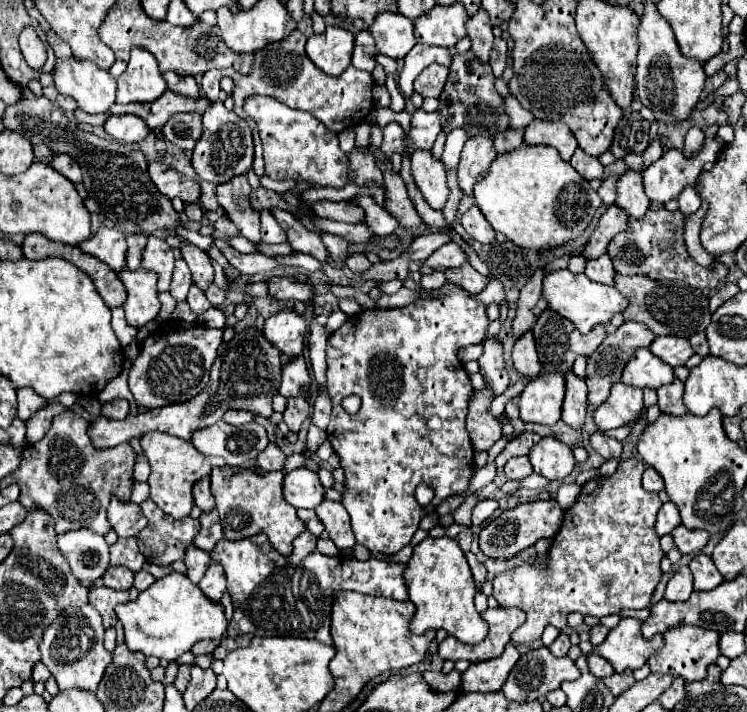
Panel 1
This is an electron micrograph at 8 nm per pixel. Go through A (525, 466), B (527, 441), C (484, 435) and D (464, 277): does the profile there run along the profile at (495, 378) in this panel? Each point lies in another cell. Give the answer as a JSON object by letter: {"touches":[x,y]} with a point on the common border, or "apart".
{"A":"apart","B":"apart","C":{"touches":[490,392]},"D":"apart"}

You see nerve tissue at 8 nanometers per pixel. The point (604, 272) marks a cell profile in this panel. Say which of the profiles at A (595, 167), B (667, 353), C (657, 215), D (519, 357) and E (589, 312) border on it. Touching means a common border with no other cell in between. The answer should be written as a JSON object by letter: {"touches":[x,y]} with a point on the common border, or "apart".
{"A":"apart","B":"apart","C":{"touches":[612,261]},"D":"apart","E":{"touches":[595,281]}}

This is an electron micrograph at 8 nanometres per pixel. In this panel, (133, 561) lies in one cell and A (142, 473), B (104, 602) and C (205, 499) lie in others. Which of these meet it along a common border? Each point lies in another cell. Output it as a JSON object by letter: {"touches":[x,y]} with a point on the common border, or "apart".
{"A":"apart","B":"apart","C":"apart"}

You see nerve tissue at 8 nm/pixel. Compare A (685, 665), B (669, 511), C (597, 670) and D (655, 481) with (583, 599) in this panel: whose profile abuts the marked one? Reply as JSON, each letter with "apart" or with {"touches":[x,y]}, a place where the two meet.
{"A":"apart","B":{"touches":[655,521]},"C":"apart","D":{"touches":[642,484]}}

